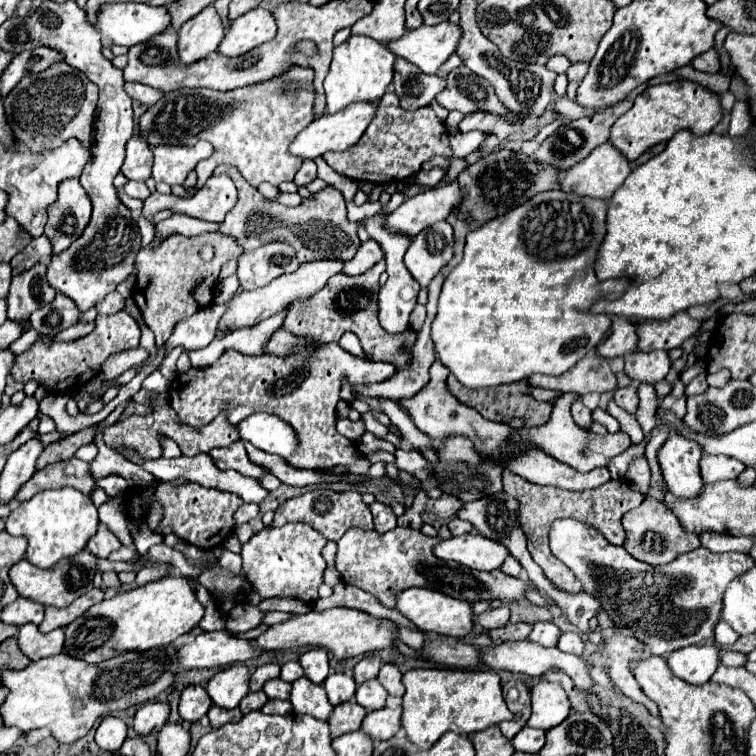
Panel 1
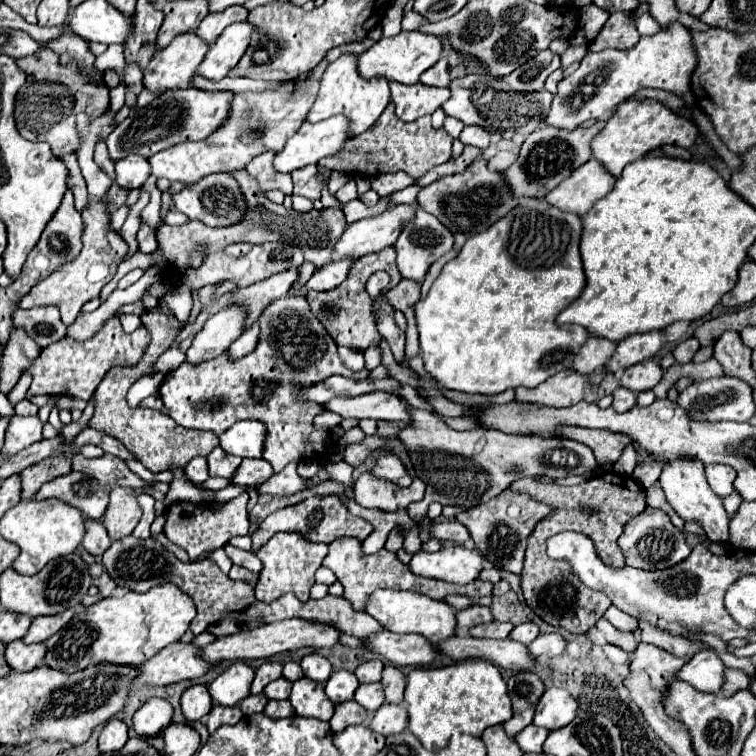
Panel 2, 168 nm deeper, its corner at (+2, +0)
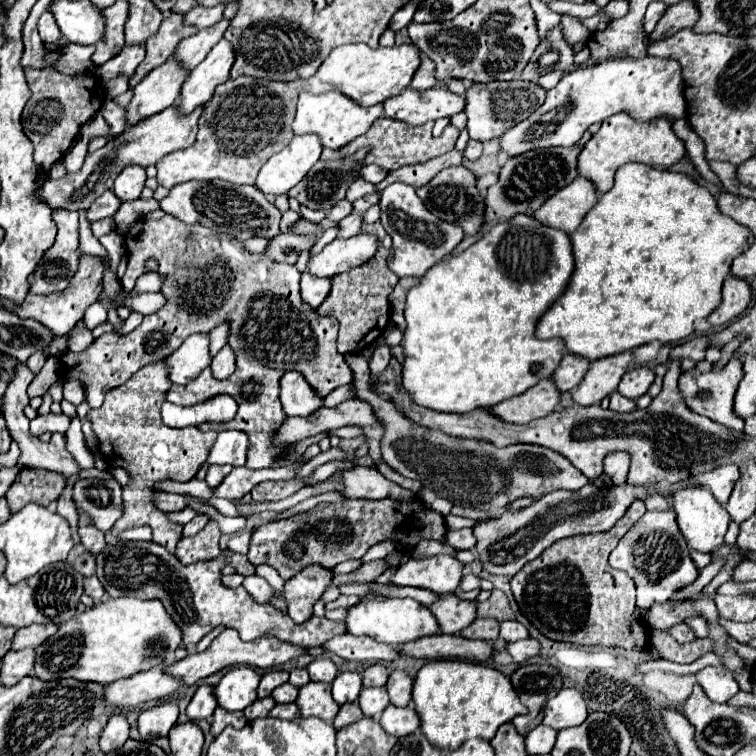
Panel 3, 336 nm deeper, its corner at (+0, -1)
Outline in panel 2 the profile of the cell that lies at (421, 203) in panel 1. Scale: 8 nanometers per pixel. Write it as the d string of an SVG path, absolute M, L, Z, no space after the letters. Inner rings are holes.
M396 205L382 215L354 221L346 227L334 247L332 261L344 259L346 255L362 257L384 247L392 247L402 233L404 225L414 219L414 205Z

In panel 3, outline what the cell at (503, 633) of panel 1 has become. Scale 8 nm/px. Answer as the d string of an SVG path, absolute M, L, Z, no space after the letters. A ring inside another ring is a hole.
M476 618L468 628L464 628L460 632L460 636L470 638L470 640L484 640L484 642L494 642L498 638L498 628L500 622L498 620L490 620L490 618Z

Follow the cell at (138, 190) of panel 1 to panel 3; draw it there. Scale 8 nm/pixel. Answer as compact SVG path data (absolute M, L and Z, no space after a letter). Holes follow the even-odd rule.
M106 190L106 192L104 192L100 198L96 198L94 204L88 208L86 218L88 218L88 222L102 220L102 218L110 218L110 216L114 216L114 214L118 212L120 204L122 204L122 202L114 196L114 192L112 192L112 190Z

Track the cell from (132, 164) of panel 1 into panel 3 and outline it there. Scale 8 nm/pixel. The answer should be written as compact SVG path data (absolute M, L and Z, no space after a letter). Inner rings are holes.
M132 166L132 168L124 168L120 172L120 176L114 180L114 194L126 202L126 200L136 200L142 194L146 182L146 172L140 166Z

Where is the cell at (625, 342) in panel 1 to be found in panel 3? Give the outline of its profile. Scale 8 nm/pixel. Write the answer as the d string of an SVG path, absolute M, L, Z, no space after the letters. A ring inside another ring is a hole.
M564 354L564 358L560 360L558 368L552 374L552 382L556 384L556 388L560 392L570 392L576 384L580 384L580 380L584 378L584 372L588 370L590 362L584 358L576 358L572 354Z

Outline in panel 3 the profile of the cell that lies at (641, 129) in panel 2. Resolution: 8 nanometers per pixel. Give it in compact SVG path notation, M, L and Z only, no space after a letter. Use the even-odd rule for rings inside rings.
M616 114L606 118L602 122L602 128L582 148L578 156L578 174L590 180L596 186L598 194L604 194L612 188L612 178L620 166L628 162L640 162L652 168L660 166L664 170L674 166L684 154L686 154L684 144L676 138L676 134L672 132L672 124L668 120L660 118L660 120L650 120L646 124L636 124L630 116Z

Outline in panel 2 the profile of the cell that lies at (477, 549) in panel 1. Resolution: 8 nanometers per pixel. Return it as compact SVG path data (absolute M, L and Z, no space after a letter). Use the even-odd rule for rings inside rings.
M456 545L456 547L442 547L436 553L418 551L410 561L410 569L416 575L446 579L450 583L466 585L472 579L480 577L484 561L486 557L478 549Z

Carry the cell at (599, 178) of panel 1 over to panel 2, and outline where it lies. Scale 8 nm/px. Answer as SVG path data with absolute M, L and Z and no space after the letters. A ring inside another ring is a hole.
M590 159L568 179L564 179L556 189L552 189L546 199L562 211L578 211L580 215L588 213L598 199L602 199L616 183L616 177L598 161Z

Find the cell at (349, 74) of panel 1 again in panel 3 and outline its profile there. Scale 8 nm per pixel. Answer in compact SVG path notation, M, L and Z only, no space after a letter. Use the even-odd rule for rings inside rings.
M302 92L298 98L298 112L294 120L294 134L316 134L320 138L322 148L338 150L346 144L350 144L354 138L368 132L372 122L382 116L382 104L376 104L372 108L362 108L354 100L344 98L340 92L328 92L328 94L312 94Z

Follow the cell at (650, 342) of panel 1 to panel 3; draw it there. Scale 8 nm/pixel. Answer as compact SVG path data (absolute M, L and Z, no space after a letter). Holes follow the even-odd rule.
M632 352L592 362L578 388L572 390L572 400L580 406L590 406L610 396L610 392L618 388L618 382L624 376L630 362L632 362Z

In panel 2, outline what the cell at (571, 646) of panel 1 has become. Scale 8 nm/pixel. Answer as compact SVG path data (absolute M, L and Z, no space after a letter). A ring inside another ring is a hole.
M546 633L540 635L534 643L530 643L528 649L536 657L556 657L566 651L566 645L568 641L560 633Z

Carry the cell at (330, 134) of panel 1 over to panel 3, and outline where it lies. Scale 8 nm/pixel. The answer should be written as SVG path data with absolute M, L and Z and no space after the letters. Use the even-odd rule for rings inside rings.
M294 136L292 142L274 154L260 170L254 186L264 196L282 196L294 188L322 154L316 136Z

